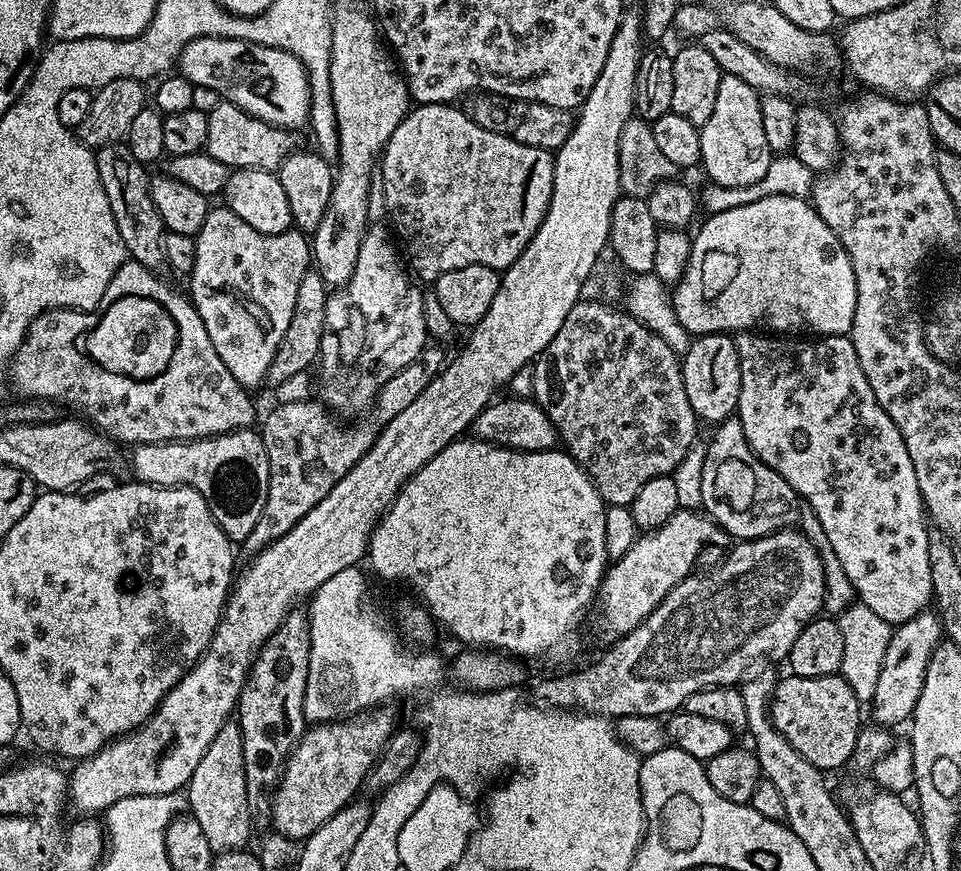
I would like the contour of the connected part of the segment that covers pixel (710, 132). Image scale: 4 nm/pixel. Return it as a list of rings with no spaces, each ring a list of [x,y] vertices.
[[[721,75],[718,82],[718,95],[714,97],[714,111],[710,113],[710,118],[706,118],[704,124],[699,125],[702,142],[700,164],[711,183],[722,187],[746,187],[751,183],[760,182],[765,177],[766,170],[769,169],[774,159],[774,154],[770,150],[770,142],[766,142],[766,133],[762,127],[761,99],[761,93],[746,86],[742,78]]]

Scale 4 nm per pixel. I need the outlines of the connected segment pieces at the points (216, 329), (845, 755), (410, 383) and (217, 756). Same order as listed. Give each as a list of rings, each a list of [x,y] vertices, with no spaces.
[[[209,207],[206,222],[202,222],[202,230],[194,238],[196,253],[194,254],[194,266],[190,273],[190,279],[192,279],[190,299],[202,318],[202,326],[206,326],[206,334],[210,334],[210,342],[214,342],[214,350],[218,350],[218,358],[222,358],[222,362],[226,362],[226,370],[230,370],[230,374],[234,374],[234,378],[244,389],[254,390],[260,383],[263,385],[267,381],[268,367],[271,366],[274,354],[278,350],[278,342],[282,342],[282,334],[286,334],[286,326],[290,326],[290,318],[296,312],[302,278],[309,272],[310,265],[313,263],[312,245],[309,237],[299,230],[289,230],[282,234],[262,234],[258,230],[254,230],[254,226],[242,222],[242,218],[238,218],[238,214],[231,212],[228,207],[219,207]]]
[[[791,674],[781,675],[776,682],[776,690],[772,693],[772,721],[778,731],[810,762],[821,770],[840,768],[847,760],[851,761],[856,755],[856,739],[862,727],[860,721],[862,701],[850,690],[843,676],[823,676],[822,678],[802,678]]]
[[[425,347],[410,362],[410,366],[402,366],[402,370],[398,370],[398,374],[394,374],[394,378],[382,386],[363,417],[364,424],[339,428],[332,421],[333,413],[315,399],[292,400],[289,404],[280,404],[265,418],[262,439],[270,466],[270,478],[261,517],[250,534],[240,542],[245,559],[258,555],[266,546],[289,533],[349,472],[354,462],[358,462],[358,458],[370,450],[380,429],[386,427],[398,414],[402,414],[402,410],[406,410],[406,406],[410,406],[410,402],[414,402],[414,398],[418,398],[426,386],[430,386],[432,379],[446,363],[443,350],[432,347]]]
[[[229,722],[218,730],[210,742],[198,770],[186,785],[186,804],[190,815],[206,833],[213,853],[238,852],[249,847],[248,839],[254,833],[254,821],[246,798],[246,766],[242,762],[242,730],[239,723]]]

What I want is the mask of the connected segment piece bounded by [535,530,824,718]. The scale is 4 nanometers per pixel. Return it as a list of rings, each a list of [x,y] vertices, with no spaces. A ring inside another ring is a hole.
[[[800,530],[775,532],[757,540],[745,540],[735,546],[736,549],[733,547],[727,553],[729,556],[725,558],[724,564],[718,565],[709,576],[693,574],[688,579],[678,582],[678,586],[674,586],[674,590],[670,590],[670,594],[666,594],[666,598],[662,598],[662,602],[658,607],[633,632],[626,634],[609,647],[612,649],[597,664],[592,664],[585,672],[576,672],[573,676],[556,676],[553,680],[542,681],[536,688],[537,697],[535,696],[535,699],[543,702],[549,708],[576,709],[581,712],[591,712],[593,716],[607,716],[609,718],[659,716],[664,718],[677,710],[683,709],[686,698],[690,698],[690,694],[694,694],[698,690],[739,685],[749,671],[747,668],[751,664],[758,663],[763,656],[773,656],[774,659],[783,661],[787,657],[789,650],[794,646],[794,638],[798,638],[798,634],[802,634],[802,630],[811,620],[817,619],[821,615],[824,607],[824,574],[823,566],[820,564],[820,556]]]

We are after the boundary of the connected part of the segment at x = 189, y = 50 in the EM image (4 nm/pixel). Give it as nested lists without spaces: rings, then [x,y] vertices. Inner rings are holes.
[[[217,36],[194,38],[182,50],[178,72],[191,84],[214,90],[221,101],[238,106],[275,128],[296,130],[300,123],[307,121],[312,105],[312,91],[302,62],[286,50],[254,42]]]

